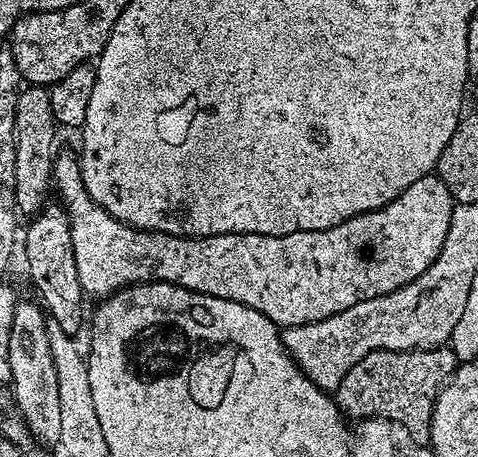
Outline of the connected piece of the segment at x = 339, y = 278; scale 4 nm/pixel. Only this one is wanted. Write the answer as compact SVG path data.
M64 152L57 155L54 162L53 185L56 187L57 194L59 192L62 196L62 199L60 199L61 205L70 218L70 231L72 232L73 248L76 252L76 272L80 272L80 284L82 285L83 291L85 291L89 297L91 294L94 300L105 300L109 298L111 294L116 294L118 291L124 290L126 287L139 282L174 282L177 286L183 286L184 288L195 290L201 294L220 296L221 298L227 298L233 302L244 304L248 308L260 312L268 320L272 320L275 326L279 328L299 326L300 324L312 324L316 320L324 320L328 316L336 316L340 312L352 308L352 304L360 304L364 300L372 300L376 296L384 296L388 292L396 292L400 288L407 286L412 280L416 280L416 276L423 274L440 256L440 252L444 248L444 236L448 232L448 226L452 220L452 212L456 205L453 196L450 195L444 183L434 174L426 174L420 180L416 180L416 184L412 184L412 188L400 192L400 196L396 196L396 200L392 200L384 208L373 210L372 212L364 212L360 216L352 216L332 228L313 230L312 232L292 232L288 236L221 234L220 236L212 236L211 238L192 239L184 238L180 234L161 234L158 230L138 230L135 226L130 225L129 222L121 222L118 218L113 218L107 210L98 206L97 203L90 199L84 186L84 180L82 179L82 167L79 159L75 157L75 155L74 158L70 154L64 154Z

